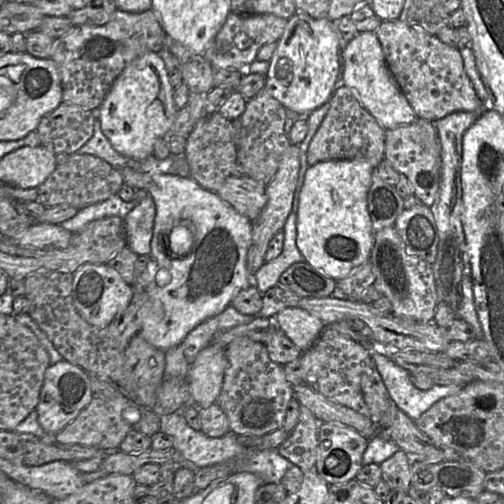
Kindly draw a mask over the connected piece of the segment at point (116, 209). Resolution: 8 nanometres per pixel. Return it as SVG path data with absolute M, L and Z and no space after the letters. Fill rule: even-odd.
M117 194L110 196L104 201L92 204L86 208L78 210L75 216L62 222L60 225L74 233L81 230L88 223L111 216L124 219L126 215L136 207L141 201L123 201Z

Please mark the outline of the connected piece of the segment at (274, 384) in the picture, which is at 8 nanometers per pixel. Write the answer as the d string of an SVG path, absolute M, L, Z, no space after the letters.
M248 337L233 340L225 351L228 366L217 403L228 418L230 431L237 436L264 436L281 429L287 406L294 397L283 366L270 359L263 343Z

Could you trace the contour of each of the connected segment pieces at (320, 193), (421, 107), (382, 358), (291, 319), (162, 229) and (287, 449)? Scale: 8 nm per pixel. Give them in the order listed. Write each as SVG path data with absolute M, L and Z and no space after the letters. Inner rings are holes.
M334 159L308 165L305 172L296 213L296 245L309 265L335 281L370 260L374 232L367 211L367 193L373 171L374 167L365 160Z
M399 19L382 21L374 33L381 44L389 71L417 118L436 122L453 112L483 112L484 102L477 96L465 72L457 47L449 46L436 36Z
M372 352L372 359L393 404L413 421L440 399L458 394L463 388L459 385L434 384L430 389L423 391L413 385L410 373L406 369L395 364L385 354Z
M289 307L273 318L279 328L302 352L310 349L327 326L318 317L299 307Z
M130 167L123 168L121 174L123 184L134 189L147 190L156 206L145 290L147 300L140 309L141 329L138 334L155 348L166 352L171 347L181 344L200 323L223 312L241 290L253 285L253 275L249 274L246 268L247 252L252 238L252 222L215 192L203 188L191 177L140 172ZM178 226L188 227L193 235L193 244L185 256L172 257L170 252L168 254L170 235Z
M300 405L297 425L277 448L280 455L299 467L303 473L316 467L320 423L307 407Z

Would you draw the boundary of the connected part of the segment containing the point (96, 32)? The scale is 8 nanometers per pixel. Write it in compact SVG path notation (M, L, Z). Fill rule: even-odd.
M150 8L133 13L117 9L104 25L74 25L66 34L54 39L51 58L58 68L62 87L62 100L83 109L99 108L111 86L121 72L135 59L146 52L159 53L165 47L166 33Z

